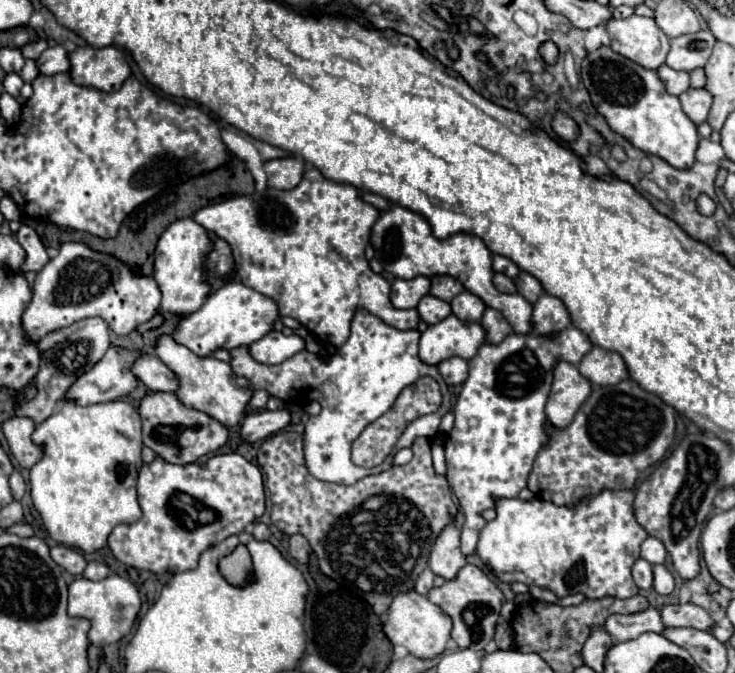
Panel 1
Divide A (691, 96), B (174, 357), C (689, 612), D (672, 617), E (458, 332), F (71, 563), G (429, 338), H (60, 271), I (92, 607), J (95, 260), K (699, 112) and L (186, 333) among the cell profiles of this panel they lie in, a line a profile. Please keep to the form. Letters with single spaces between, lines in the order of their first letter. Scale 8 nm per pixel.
A K
B
C D
E G
F
H J
I
L

